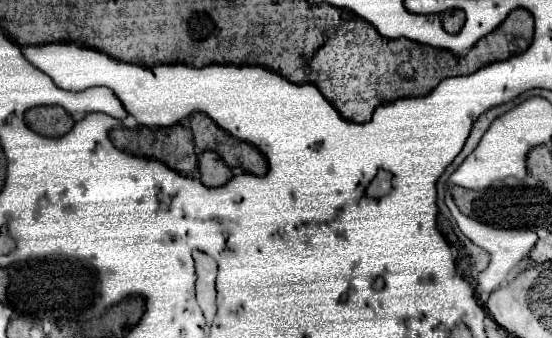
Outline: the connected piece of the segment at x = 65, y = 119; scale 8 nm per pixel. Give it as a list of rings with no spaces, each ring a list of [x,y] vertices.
[[[33,107],[25,113],[25,123],[39,135],[61,137],[73,127],[73,117],[63,107]]]

